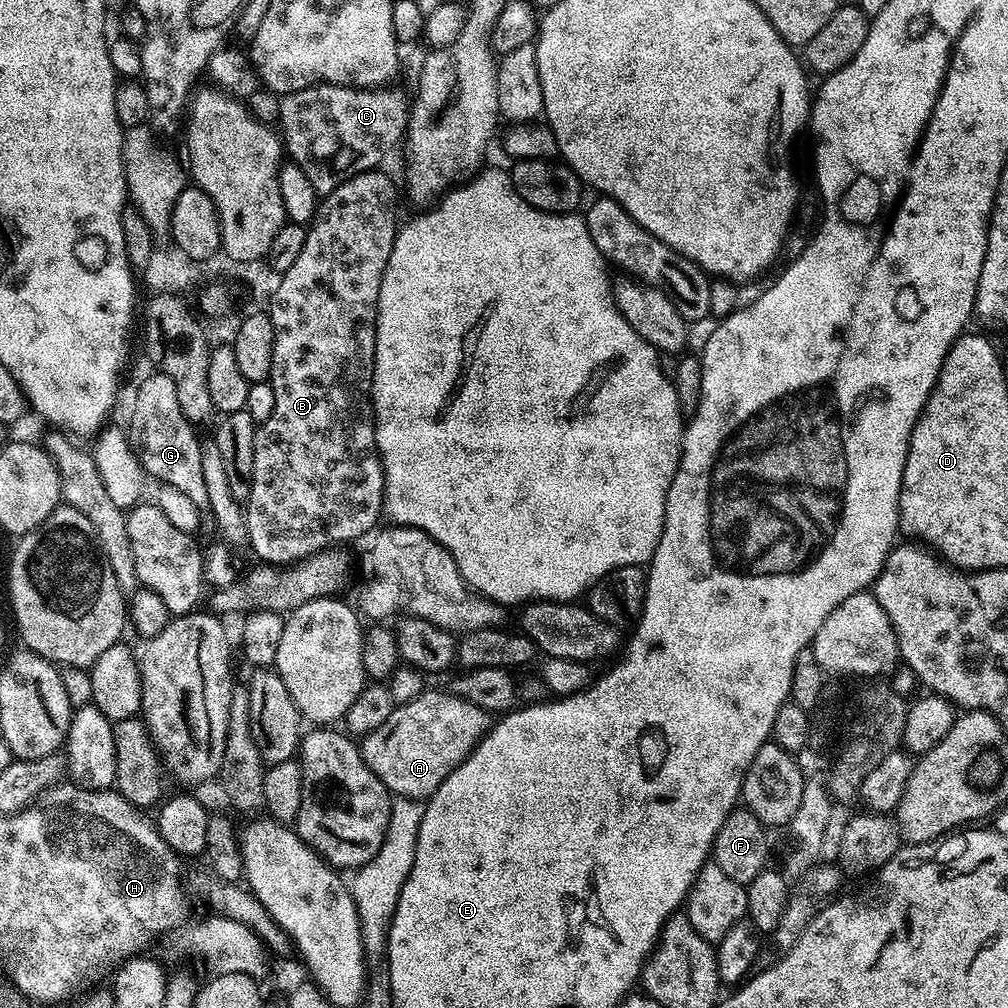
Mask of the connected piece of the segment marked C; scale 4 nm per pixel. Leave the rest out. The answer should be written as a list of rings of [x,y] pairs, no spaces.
[[[321,83],[297,92],[289,92],[280,102],[278,132],[291,163],[302,166],[306,178],[314,185],[317,197],[329,196],[336,187],[347,180],[356,180],[364,172],[371,172],[384,160],[384,155],[405,139],[408,131],[410,96],[400,88],[350,88],[339,84]]]

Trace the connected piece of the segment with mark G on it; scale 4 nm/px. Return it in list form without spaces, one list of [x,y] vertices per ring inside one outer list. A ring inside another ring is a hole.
[[[159,370],[153,371],[153,376],[146,377],[137,386],[136,397],[132,400],[132,417],[126,424],[126,431],[132,451],[149,477],[152,475],[156,482],[182,490],[196,508],[208,508],[199,454],[201,437],[196,436],[197,429],[182,414],[182,406],[178,406],[174,382],[170,382],[170,378],[163,376]]]

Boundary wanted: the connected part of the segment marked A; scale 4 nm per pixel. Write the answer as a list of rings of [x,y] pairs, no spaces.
[[[424,690],[408,704],[396,707],[378,730],[363,737],[362,755],[389,793],[423,801],[470,755],[489,727],[489,713],[455,692]]]

